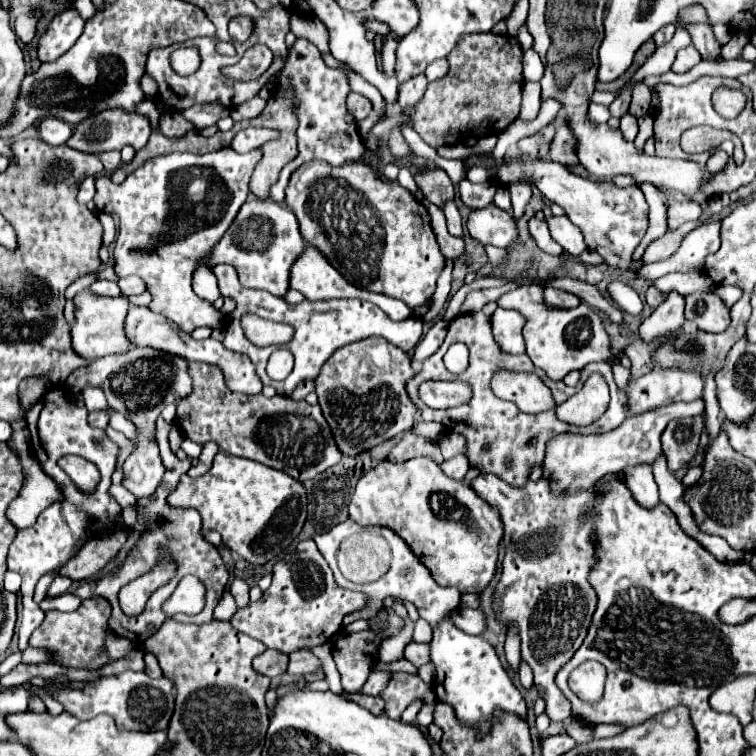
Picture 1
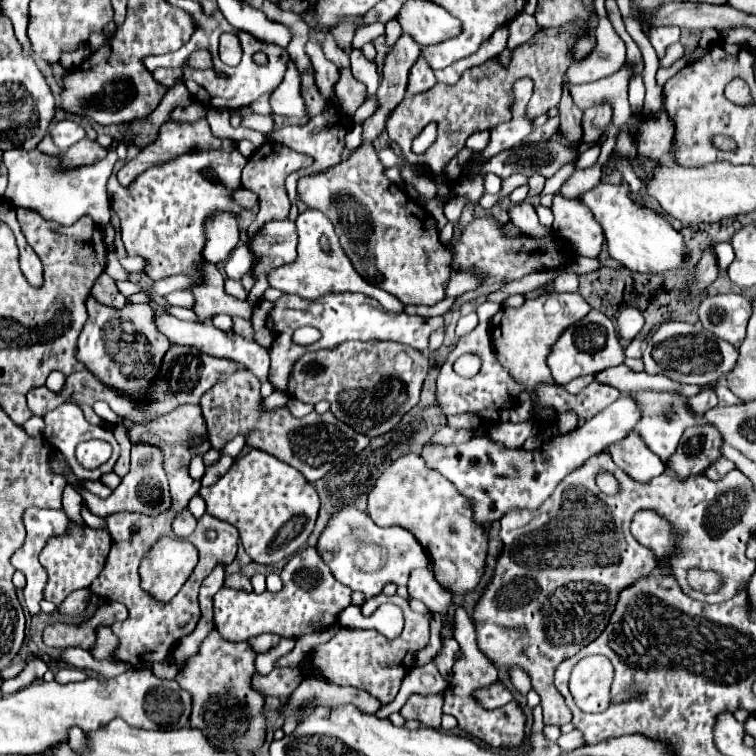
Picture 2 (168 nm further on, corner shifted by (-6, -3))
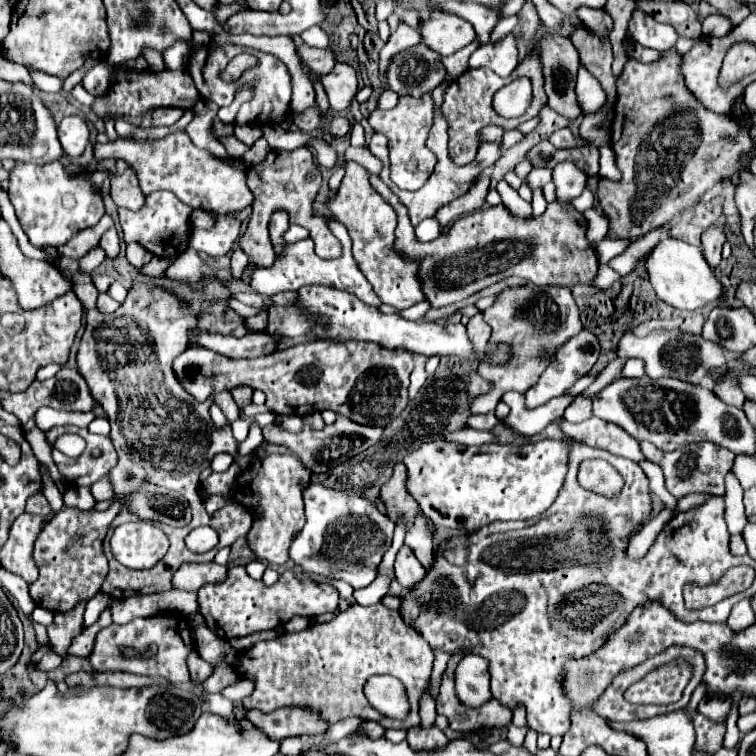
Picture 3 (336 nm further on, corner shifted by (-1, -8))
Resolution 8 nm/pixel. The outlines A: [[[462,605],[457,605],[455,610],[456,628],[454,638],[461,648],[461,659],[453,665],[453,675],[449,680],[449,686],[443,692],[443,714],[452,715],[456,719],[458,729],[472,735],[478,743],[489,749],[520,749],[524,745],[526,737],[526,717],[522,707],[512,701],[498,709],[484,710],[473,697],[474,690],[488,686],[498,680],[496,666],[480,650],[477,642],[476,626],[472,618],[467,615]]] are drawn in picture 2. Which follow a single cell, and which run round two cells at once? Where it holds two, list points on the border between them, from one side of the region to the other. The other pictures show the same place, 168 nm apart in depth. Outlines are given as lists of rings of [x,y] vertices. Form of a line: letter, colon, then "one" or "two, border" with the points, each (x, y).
A: one

